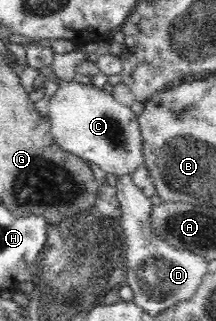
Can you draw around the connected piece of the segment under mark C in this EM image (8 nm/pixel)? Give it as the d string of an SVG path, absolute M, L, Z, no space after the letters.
M60 78L59 80L57 85L50 87L53 89L47 115L55 143L66 152L86 159L91 164L97 164L109 175L132 176L135 169L145 163L145 158L141 128L131 106L119 103L113 95L103 92L93 84L85 85Z

